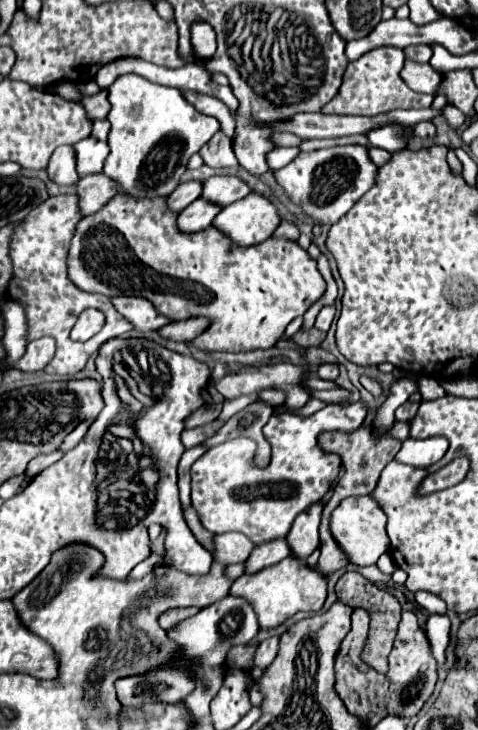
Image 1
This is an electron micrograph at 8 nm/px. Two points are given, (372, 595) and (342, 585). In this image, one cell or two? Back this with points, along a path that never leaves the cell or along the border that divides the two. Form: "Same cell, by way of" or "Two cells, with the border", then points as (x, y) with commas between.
Same cell, by way of (356, 592)

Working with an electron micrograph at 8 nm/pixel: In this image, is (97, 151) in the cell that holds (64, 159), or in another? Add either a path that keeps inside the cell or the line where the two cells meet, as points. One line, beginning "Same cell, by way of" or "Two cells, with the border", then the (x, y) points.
Two cells, with the border (73, 145), (73, 153), (75, 153), (77, 160), (77, 173), (81, 177)

